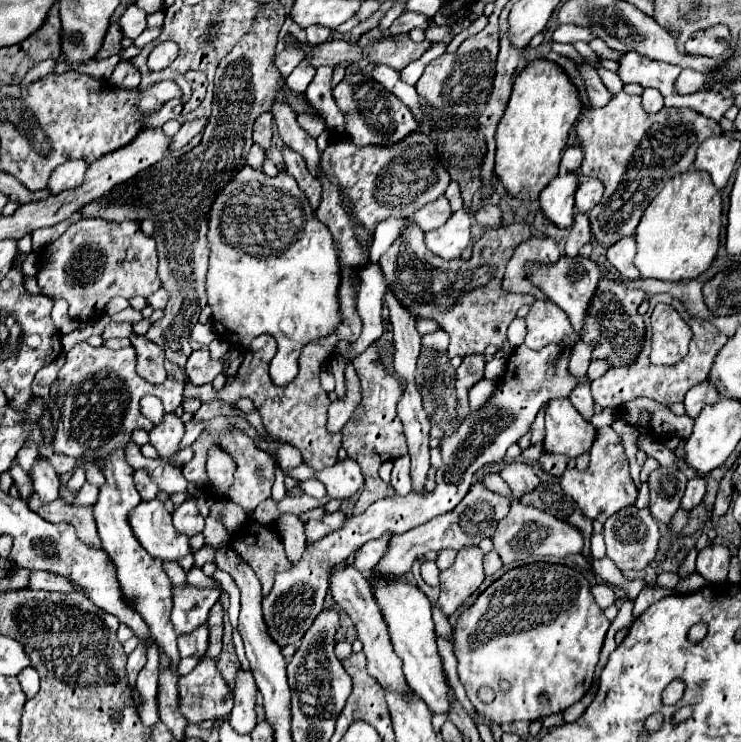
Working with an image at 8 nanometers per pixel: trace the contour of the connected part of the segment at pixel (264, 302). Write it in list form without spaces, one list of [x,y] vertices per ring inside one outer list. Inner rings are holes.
[[[244,166],[236,178],[222,188],[210,210],[210,268],[206,274],[206,294],[212,308],[216,336],[232,346],[248,348],[258,334],[272,334],[278,342],[278,354],[270,366],[270,378],[276,386],[286,386],[298,376],[298,356],[304,344],[336,330],[340,322],[338,290],[342,284],[336,242],[330,230],[316,218],[306,194],[294,178],[280,172],[276,178]]]

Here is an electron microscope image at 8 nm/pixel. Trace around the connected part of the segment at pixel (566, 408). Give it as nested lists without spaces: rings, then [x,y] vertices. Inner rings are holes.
[[[556,398],[548,402],[546,410],[546,452],[564,454],[576,458],[590,450],[596,430],[584,420],[568,398]]]

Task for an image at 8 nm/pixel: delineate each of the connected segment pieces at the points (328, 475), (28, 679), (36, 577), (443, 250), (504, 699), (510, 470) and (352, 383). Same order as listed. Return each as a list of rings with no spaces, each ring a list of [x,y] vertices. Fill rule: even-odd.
[[[346,456],[344,460],[338,460],[332,468],[326,468],[326,470],[310,470],[310,466],[302,464],[294,472],[290,472],[290,476],[300,482],[308,478],[316,478],[322,484],[326,484],[330,498],[342,498],[342,500],[354,496],[356,490],[364,484],[362,468],[350,456]]]
[[[26,668],[26,670],[22,670],[22,674],[18,674],[16,676],[18,680],[20,680],[20,686],[22,686],[22,690],[24,690],[24,694],[28,696],[28,698],[32,698],[36,692],[38,692],[38,688],[40,688],[40,676],[38,676],[38,672],[34,670],[34,668]]]
[[[32,572],[30,578],[28,578],[28,588],[30,590],[50,590],[50,592],[74,592],[74,586],[58,576],[58,574],[52,574],[52,572]]]
[[[458,210],[450,220],[432,232],[426,232],[426,246],[430,252],[444,260],[458,258],[470,242],[470,216],[464,210]]]
[[[534,562],[530,566],[518,566],[514,570],[508,570],[504,576],[500,576],[498,580],[494,580],[478,598],[472,606],[468,606],[456,626],[454,626],[454,632],[452,632],[452,644],[454,644],[454,656],[458,660],[458,676],[460,676],[460,682],[464,684],[466,688],[466,694],[470,698],[470,702],[474,704],[474,708],[478,712],[484,712],[488,714],[496,724],[504,724],[504,722],[516,722],[516,720],[528,720],[528,722],[534,722],[534,720],[540,720],[544,716],[550,716],[550,714],[556,714],[556,712],[564,712],[568,706],[572,706],[574,702],[578,702],[590,688],[592,684],[592,678],[594,678],[594,668],[598,664],[598,656],[600,656],[600,648],[604,644],[604,636],[606,636],[606,630],[610,626],[610,620],[604,616],[602,608],[596,604],[594,596],[590,594],[590,584],[588,580],[574,568],[568,568],[568,566],[562,566],[562,564],[550,564],[550,562]],[[500,680],[508,680],[510,682],[510,692],[508,694],[502,694],[500,692]],[[480,688],[492,688],[494,690],[494,700],[492,702],[482,702],[478,692]],[[540,692],[546,692],[550,696],[550,702],[548,704],[540,704],[538,702],[538,694]]]
[[[510,462],[510,464],[506,464],[504,470],[500,472],[500,476],[508,482],[514,498],[518,498],[518,500],[520,500],[522,494],[534,490],[538,486],[538,482],[540,482],[536,470],[526,462]]]
[[[352,362],[346,364],[344,376],[346,388],[348,388],[346,400],[336,400],[336,402],[332,402],[332,404],[330,404],[330,410],[328,410],[328,430],[330,430],[332,434],[336,434],[336,432],[342,430],[342,426],[350,420],[354,408],[358,406],[358,402],[360,402],[360,398],[362,398],[362,396],[360,396],[360,380],[358,380],[358,376],[356,376],[356,370]]]

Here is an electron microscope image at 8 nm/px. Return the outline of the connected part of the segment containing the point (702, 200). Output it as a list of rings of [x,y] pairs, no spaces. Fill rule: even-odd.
[[[688,170],[666,182],[662,192],[650,202],[636,228],[638,254],[634,258],[642,278],[690,280],[700,276],[712,264],[720,238],[722,198],[712,184],[710,174]]]

